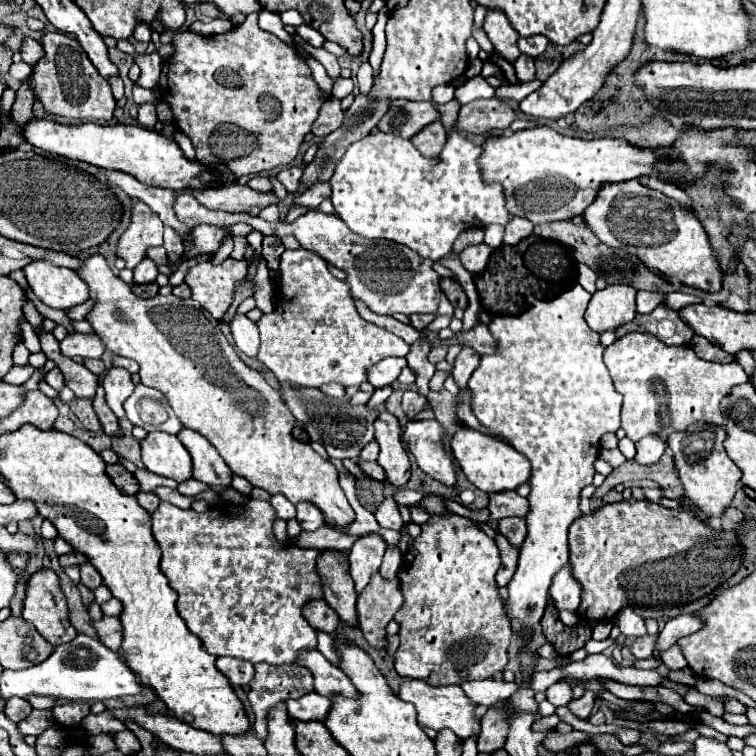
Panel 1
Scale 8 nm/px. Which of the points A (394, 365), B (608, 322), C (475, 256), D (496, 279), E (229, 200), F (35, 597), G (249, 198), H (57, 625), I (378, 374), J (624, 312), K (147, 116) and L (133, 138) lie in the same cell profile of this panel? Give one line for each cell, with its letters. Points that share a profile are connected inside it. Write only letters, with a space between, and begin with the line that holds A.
A I
B J
C
D
E G
F H
K
L

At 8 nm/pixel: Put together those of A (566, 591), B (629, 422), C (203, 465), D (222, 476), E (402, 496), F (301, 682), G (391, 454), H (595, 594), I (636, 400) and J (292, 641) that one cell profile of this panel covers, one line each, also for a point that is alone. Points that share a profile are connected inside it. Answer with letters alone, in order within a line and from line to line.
A
B I
C D
E
F
G
H
J

